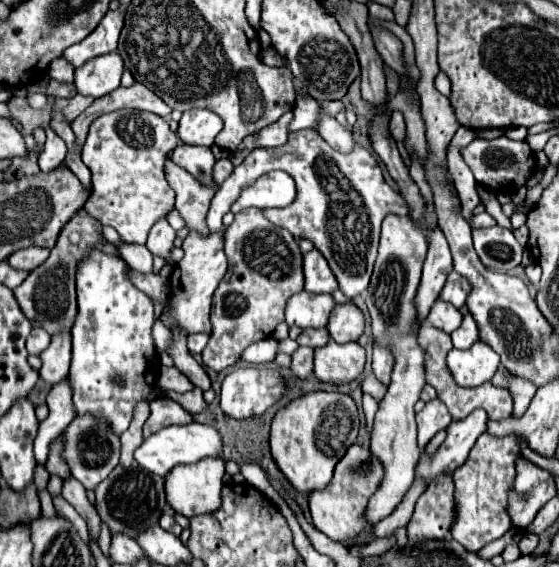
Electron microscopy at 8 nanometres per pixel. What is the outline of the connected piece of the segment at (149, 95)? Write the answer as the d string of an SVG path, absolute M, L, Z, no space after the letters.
M136 82L130 88L118 88L114 90L114 94L106 94L98 100L94 100L74 122L72 122L72 130L76 136L76 148L80 150L86 142L86 134L88 134L88 126L94 118L102 116L104 112L114 112L118 108L136 108L136 110L146 110L146 112L154 112L160 114L162 118L166 118L172 108L162 102L162 98L158 98L154 92L150 92L146 86L142 86L140 82Z

